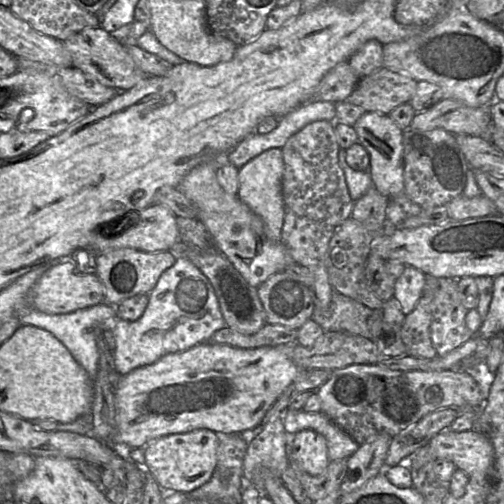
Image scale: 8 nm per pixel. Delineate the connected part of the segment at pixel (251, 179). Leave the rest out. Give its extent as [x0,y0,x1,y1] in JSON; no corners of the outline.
[238,148,285,242]

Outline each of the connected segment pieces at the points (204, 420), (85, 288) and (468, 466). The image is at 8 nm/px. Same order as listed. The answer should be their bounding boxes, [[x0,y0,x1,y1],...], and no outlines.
[[114,343,302,449],[31,258,105,314],[427,429,494,480]]

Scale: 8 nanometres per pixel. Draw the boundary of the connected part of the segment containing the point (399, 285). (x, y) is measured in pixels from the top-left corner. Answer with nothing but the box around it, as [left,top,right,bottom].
[393,266,427,315]

